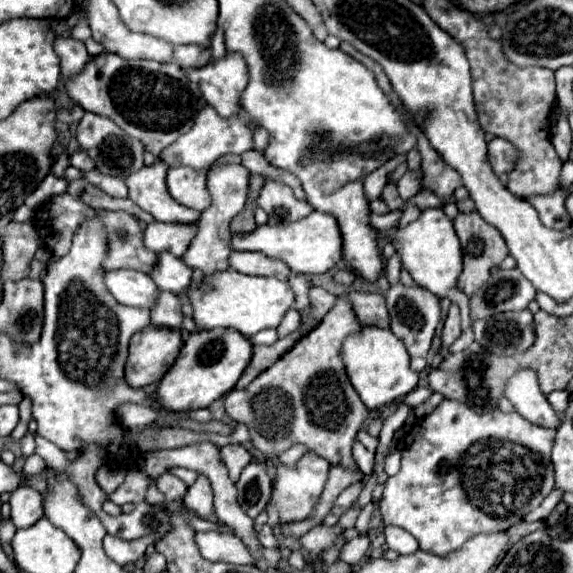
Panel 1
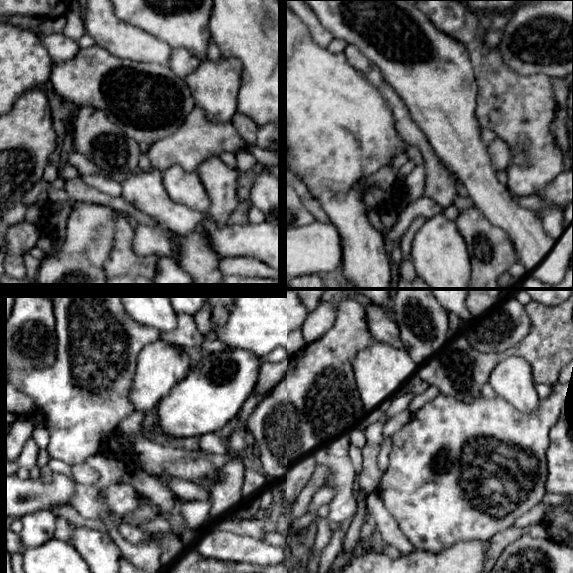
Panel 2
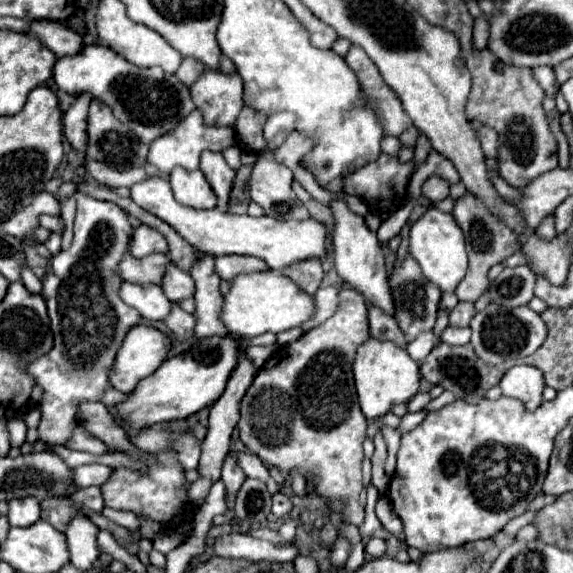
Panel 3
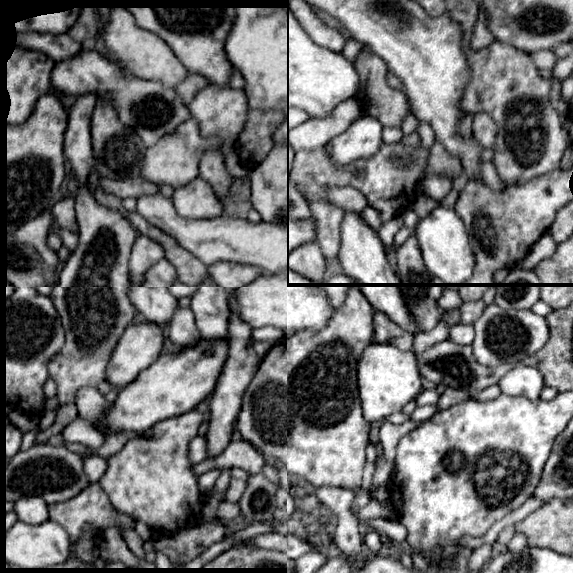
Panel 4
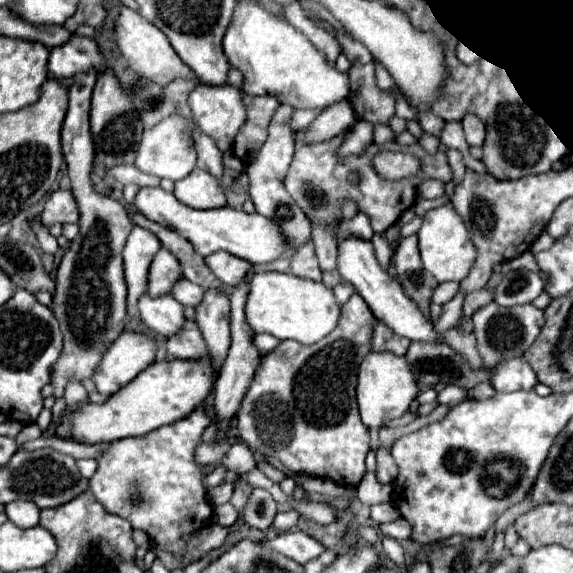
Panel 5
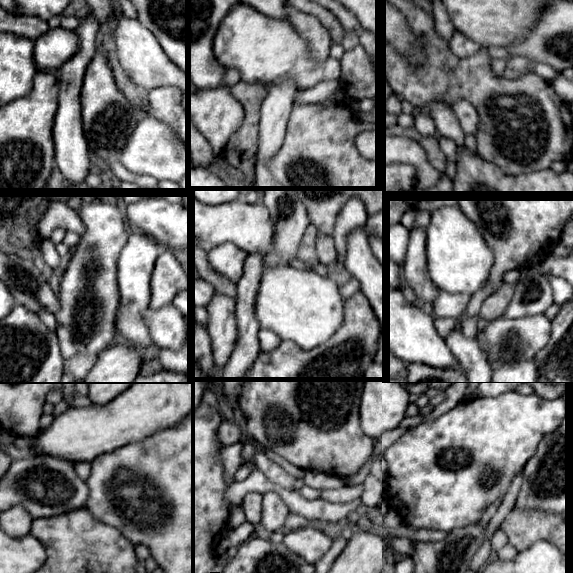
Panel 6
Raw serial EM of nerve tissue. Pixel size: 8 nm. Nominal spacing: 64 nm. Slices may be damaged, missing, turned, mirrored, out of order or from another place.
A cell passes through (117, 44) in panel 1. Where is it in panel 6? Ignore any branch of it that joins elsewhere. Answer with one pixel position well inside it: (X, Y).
(141, 58)

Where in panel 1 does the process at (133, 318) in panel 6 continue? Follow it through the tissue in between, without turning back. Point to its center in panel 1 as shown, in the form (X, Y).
(160, 237)

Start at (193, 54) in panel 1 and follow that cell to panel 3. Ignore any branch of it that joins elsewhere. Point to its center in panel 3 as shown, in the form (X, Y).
(190, 70)

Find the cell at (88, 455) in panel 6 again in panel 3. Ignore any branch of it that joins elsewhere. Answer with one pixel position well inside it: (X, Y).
(185, 384)

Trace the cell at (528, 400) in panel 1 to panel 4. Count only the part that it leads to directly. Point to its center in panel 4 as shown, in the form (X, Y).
(528, 383)

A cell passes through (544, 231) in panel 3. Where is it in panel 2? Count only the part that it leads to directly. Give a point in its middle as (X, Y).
(552, 217)

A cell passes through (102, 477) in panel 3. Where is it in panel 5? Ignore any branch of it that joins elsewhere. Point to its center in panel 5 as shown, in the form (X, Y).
(88, 467)

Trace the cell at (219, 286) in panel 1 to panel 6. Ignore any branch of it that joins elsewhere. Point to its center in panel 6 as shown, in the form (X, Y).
(297, 305)

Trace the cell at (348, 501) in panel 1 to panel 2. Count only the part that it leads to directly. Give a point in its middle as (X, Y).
(324, 497)

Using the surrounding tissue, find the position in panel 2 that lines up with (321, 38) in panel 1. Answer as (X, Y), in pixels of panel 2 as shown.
(322, 41)

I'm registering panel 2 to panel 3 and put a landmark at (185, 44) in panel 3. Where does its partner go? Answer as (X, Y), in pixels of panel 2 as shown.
(179, 42)

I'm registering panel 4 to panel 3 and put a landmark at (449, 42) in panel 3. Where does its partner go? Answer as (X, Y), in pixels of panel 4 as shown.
(457, 32)

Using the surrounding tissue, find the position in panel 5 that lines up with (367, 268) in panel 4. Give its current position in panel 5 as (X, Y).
(363, 274)

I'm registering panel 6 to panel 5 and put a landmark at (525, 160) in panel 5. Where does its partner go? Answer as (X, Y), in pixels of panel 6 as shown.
(527, 157)

